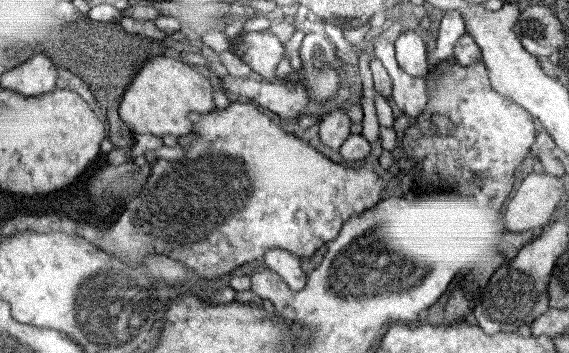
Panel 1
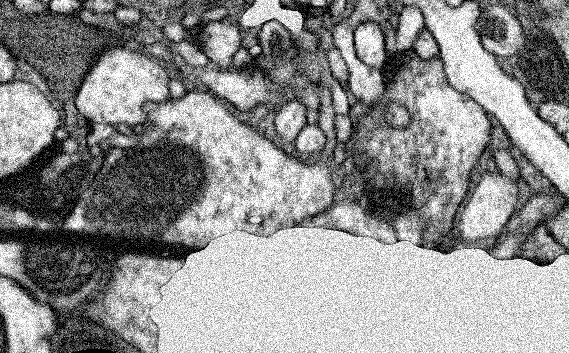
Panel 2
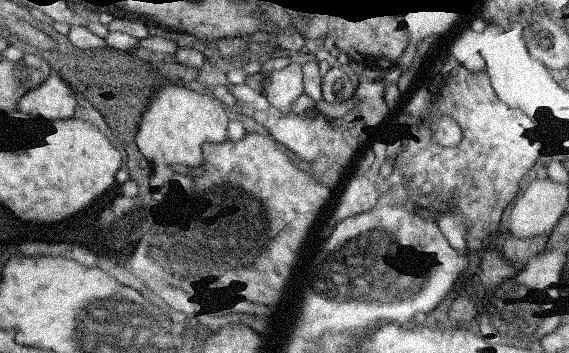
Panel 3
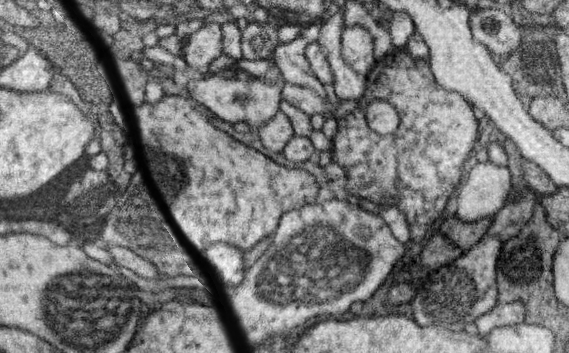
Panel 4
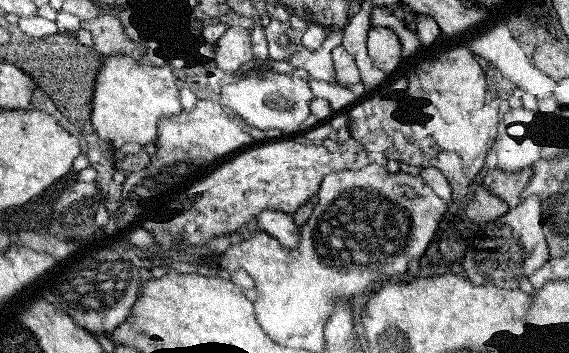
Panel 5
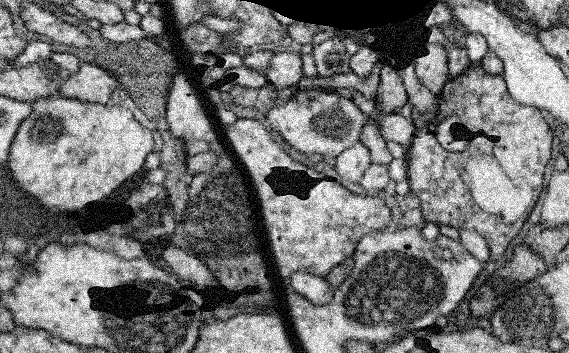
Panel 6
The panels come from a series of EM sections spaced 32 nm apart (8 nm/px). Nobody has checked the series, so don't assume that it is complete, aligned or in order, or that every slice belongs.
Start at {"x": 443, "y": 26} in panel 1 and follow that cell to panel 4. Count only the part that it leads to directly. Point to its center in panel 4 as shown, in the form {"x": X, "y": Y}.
{"x": 403, "y": 27}

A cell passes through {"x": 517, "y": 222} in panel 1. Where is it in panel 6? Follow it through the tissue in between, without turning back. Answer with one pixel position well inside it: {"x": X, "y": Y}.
{"x": 568, "y": 191}

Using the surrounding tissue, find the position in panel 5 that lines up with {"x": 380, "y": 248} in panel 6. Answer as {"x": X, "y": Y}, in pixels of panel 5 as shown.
{"x": 344, "y": 185}

